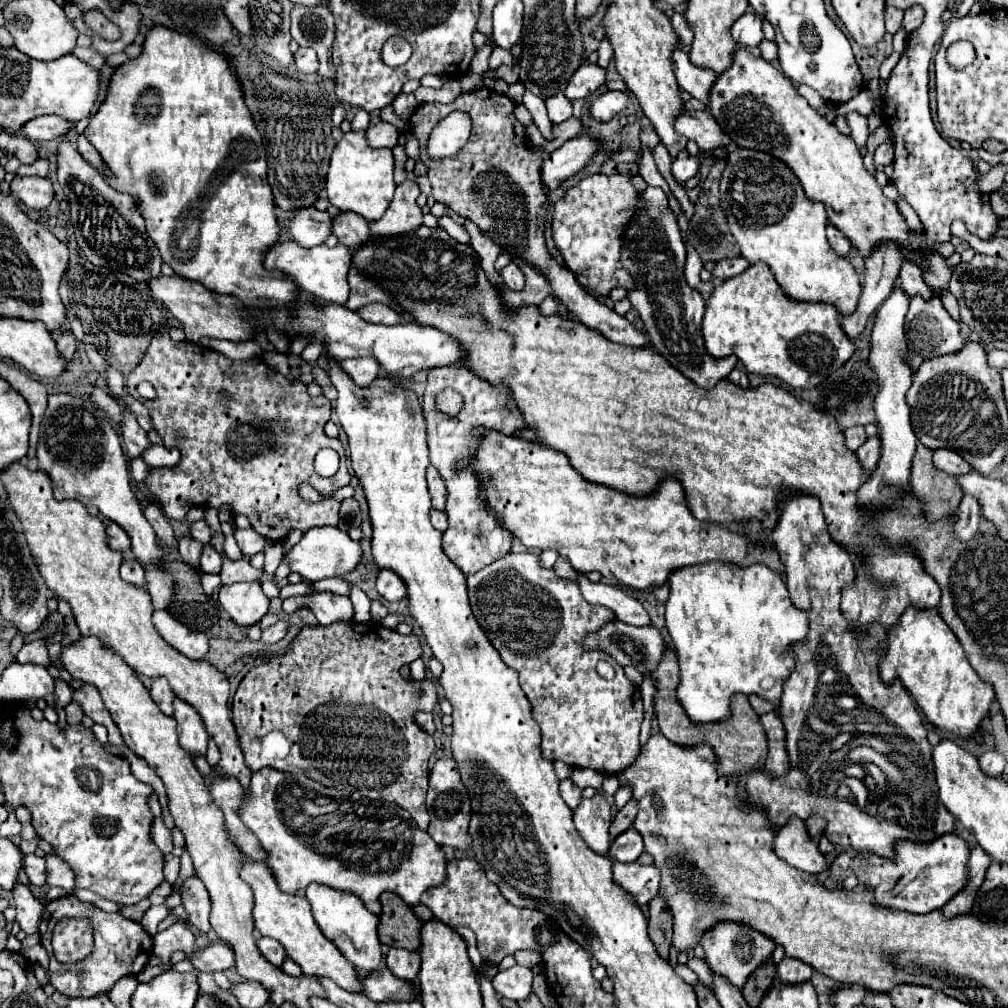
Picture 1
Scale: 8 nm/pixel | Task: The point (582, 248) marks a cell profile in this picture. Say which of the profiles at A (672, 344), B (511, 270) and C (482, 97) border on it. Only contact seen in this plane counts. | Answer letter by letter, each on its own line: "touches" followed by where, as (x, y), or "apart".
A: touches (620, 246)
B: apart
C: touches (576, 279)

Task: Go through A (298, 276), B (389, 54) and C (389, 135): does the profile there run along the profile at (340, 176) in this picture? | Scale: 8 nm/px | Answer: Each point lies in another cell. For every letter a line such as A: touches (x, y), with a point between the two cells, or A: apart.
A: apart
B: apart
C: touches (371, 147)

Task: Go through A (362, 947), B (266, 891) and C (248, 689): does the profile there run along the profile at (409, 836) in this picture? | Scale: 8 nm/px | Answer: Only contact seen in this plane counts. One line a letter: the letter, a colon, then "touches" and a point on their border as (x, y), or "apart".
A: touches (344, 891)
B: touches (275, 880)
C: touches (368, 797)

